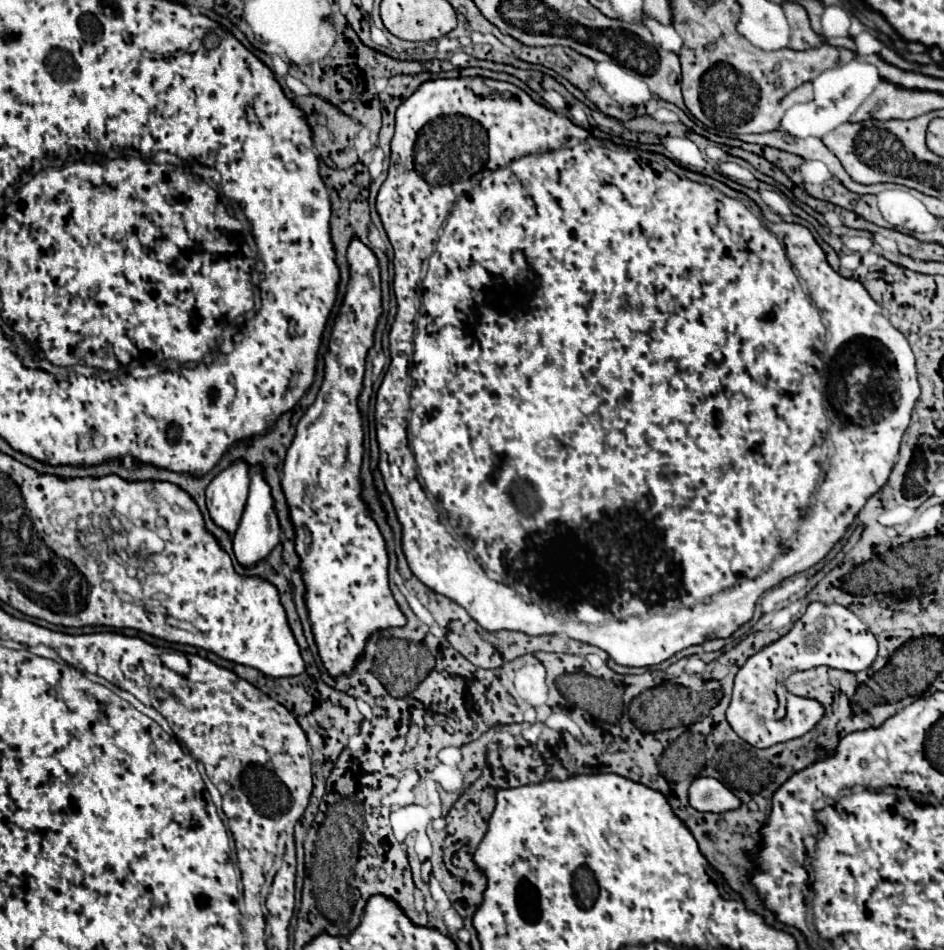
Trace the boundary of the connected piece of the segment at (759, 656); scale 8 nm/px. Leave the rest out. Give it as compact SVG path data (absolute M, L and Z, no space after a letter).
M811 602L807 612L793 624L791 632L753 654L738 671L733 698L727 708L727 722L743 740L754 747L769 748L807 734L823 718L817 700L795 696L785 690L785 678L797 670L829 666L847 672L867 670L877 658L877 640L867 624L839 604Z

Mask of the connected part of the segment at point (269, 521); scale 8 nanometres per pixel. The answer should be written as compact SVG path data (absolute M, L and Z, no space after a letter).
M255 464L251 468L251 486L249 486L249 500L243 512L243 518L239 522L239 528L233 536L233 546L235 546L235 556L243 566L253 566L259 560L267 558L269 552L279 544L281 528L279 528L279 518L275 512L275 502L271 496L271 486L267 480L263 480L263 468Z

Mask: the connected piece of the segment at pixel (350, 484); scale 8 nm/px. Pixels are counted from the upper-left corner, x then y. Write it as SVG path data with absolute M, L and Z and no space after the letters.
M353 238L349 246L347 262L349 262L351 278L349 278L339 314L335 316L329 348L325 352L325 372L327 372L327 380L331 380L331 386L325 388L327 394L319 394L317 402L309 406L313 408L315 420L319 422L309 422L311 414L307 408L307 412L297 423L295 440L292 441L291 448L287 450L285 468L283 468L283 490L285 490L287 504L291 508L291 520L297 532L295 550L301 558L301 572L307 584L305 602L309 610L309 620L313 626L319 656L331 676L351 672L351 668L357 664L359 656L363 654L363 646L369 634L373 634L375 630L389 628L389 626L405 624L405 616L401 614L389 590L389 578L387 578L389 558L385 550L385 540L377 524L367 514L367 506L361 500L361 480L359 480L359 468L363 460L363 426L361 426L361 416L357 408L357 396L361 394L361 388L363 388L365 356L373 344L373 332L377 326L377 318L381 314L379 266L377 266L375 254L357 238Z

